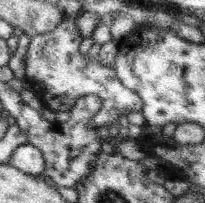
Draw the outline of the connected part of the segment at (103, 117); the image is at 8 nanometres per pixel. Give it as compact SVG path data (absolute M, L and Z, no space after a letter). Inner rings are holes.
M62 17L58 26L50 32L36 34L31 38L24 61L24 76L36 86L38 98L43 103L44 109L51 112L70 112L74 102L86 95L96 95L100 102L100 110L92 117L94 126L108 125L115 129L120 114L130 114L143 107L142 100L134 90L126 88L117 79L112 66L92 59L79 53L82 41L76 17Z

